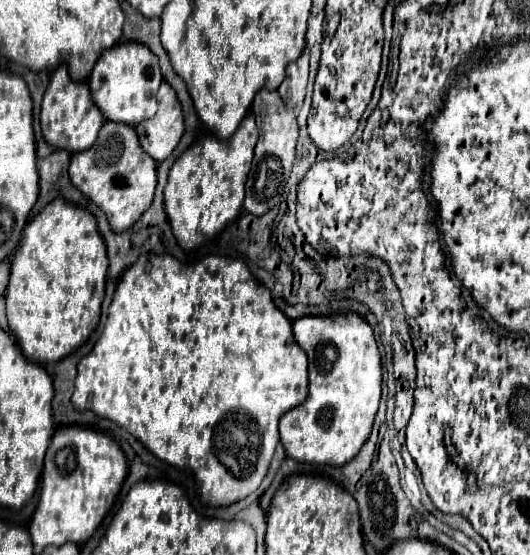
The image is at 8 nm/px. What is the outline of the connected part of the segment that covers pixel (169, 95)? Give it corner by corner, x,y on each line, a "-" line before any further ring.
162,81
158,91
158,111
152,119
142,121
136,127
140,145
150,157
162,163
178,145
184,133
184,115
180,101
170,85

